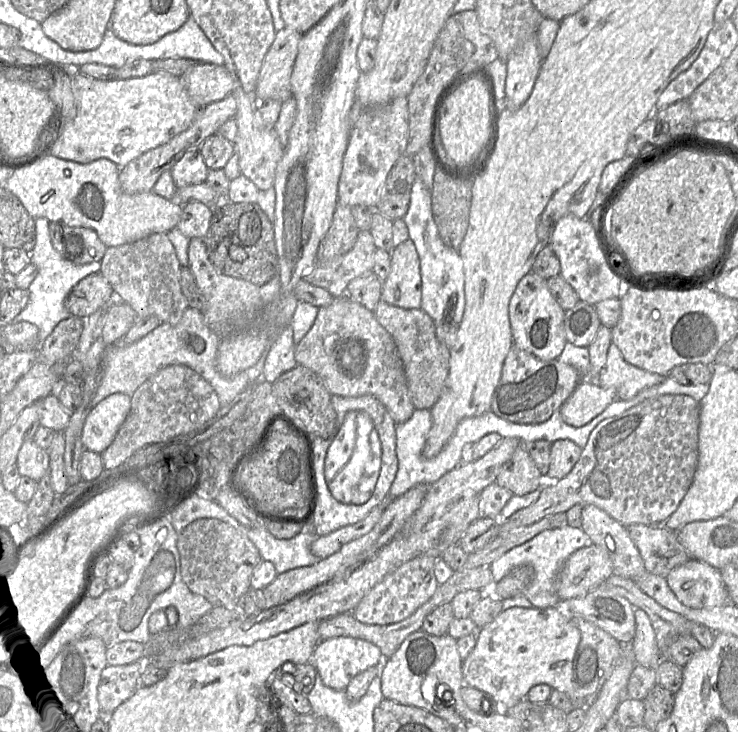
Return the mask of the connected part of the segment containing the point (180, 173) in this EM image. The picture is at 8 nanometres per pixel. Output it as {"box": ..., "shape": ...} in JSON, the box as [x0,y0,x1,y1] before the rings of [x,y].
{"box":[170,149,208,188],"shape":[[[191,149],[170,169],[176,188],[201,184],[206,181],[208,167],[199,150]]]}

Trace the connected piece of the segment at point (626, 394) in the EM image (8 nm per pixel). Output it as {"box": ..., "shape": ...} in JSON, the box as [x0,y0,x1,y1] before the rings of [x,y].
{"box":[596,343,669,400],"shape":[[[611,343],[606,365],[596,378],[603,388],[614,390],[615,399],[629,400],[649,387],[662,383],[669,375],[659,375],[628,363],[620,349]]]}

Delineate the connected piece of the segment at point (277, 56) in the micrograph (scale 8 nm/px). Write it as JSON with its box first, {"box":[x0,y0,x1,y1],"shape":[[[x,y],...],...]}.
{"box":[255,27,302,102],"shape":[[[284,27],[276,32],[258,75],[255,97],[259,102],[284,102],[292,97],[291,74],[302,34]]]}

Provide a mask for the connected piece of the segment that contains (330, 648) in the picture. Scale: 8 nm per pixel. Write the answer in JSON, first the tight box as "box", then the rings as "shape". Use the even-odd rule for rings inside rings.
{"box":[308,637,384,690],"shape":[[[353,637],[320,640],[308,664],[313,665],[323,683],[334,690],[346,690],[359,673],[384,661],[376,645]]]}

